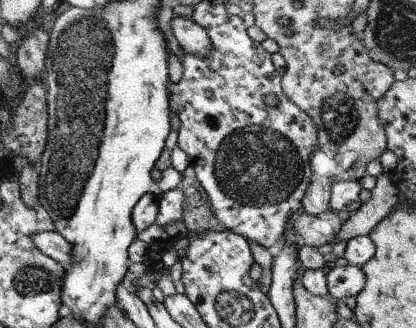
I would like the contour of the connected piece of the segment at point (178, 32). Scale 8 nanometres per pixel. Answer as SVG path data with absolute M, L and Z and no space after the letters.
M174 17L171 27L179 45L187 54L205 58L213 50L208 33L188 17Z

